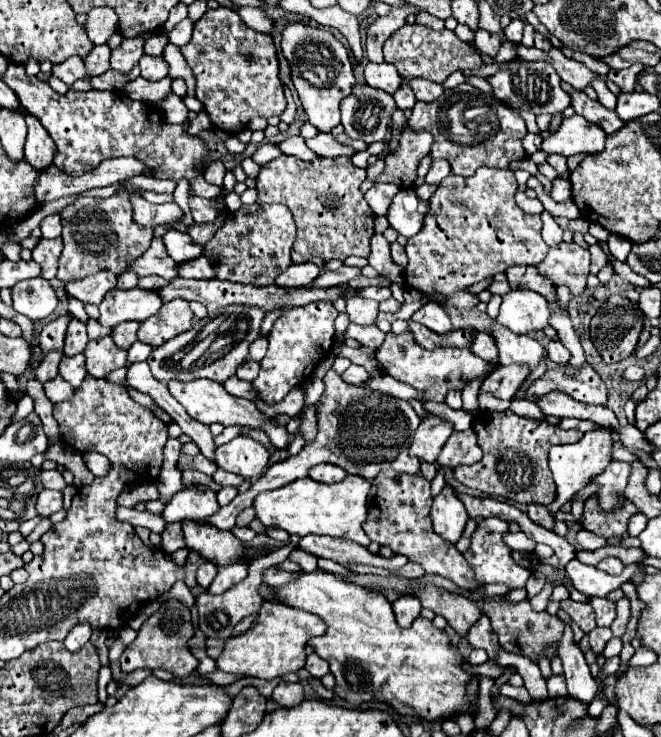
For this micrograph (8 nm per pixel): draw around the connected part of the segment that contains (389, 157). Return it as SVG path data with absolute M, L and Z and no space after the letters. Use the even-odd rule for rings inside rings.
M405 126L399 148L393 154L385 154L385 170L377 176L377 182L391 182L399 188L411 188L417 178L417 166L421 158L429 154L431 134L411 132Z

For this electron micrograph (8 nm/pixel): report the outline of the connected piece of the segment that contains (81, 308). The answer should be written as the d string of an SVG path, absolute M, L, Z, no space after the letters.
M67 296L67 302L69 302L69 312L73 316L77 316L81 322L87 322L87 312L85 312L85 304L79 302L79 300L73 300L71 296Z

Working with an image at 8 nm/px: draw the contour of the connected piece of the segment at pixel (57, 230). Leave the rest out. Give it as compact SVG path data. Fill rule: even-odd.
M45 216L41 220L41 232L43 232L43 238L55 238L55 236L61 236L61 222L59 222L59 216Z

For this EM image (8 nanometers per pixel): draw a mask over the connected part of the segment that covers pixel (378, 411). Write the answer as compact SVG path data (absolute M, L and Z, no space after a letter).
M329 370L323 382L325 382L325 394L317 406L317 418L319 418L317 438L313 442L307 442L299 454L289 456L283 462L271 464L265 470L265 474L261 474L251 484L247 492L237 494L227 506L223 506L217 514L207 518L209 524L221 530L231 530L235 526L237 514L249 508L257 494L265 490L275 490L293 480L305 478L313 466L323 464L323 462L341 466L347 474L363 476L369 482L381 470L395 470L395 472L405 472L405 474L419 472L419 458L409 456L409 446L421 420L407 400L399 400L381 392L361 390L359 386L345 384L335 370Z

